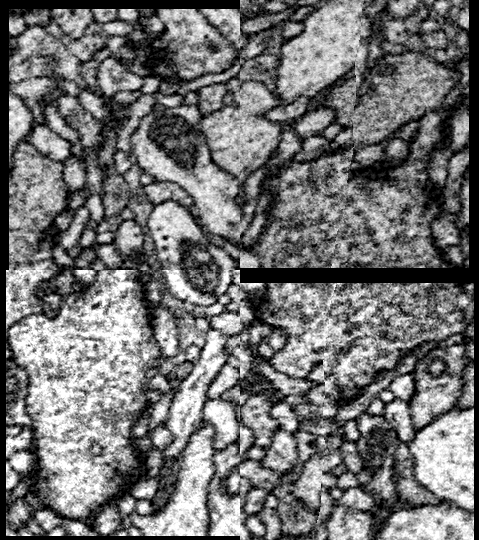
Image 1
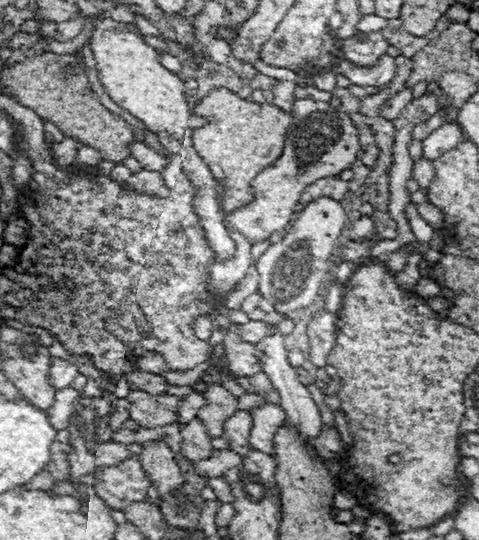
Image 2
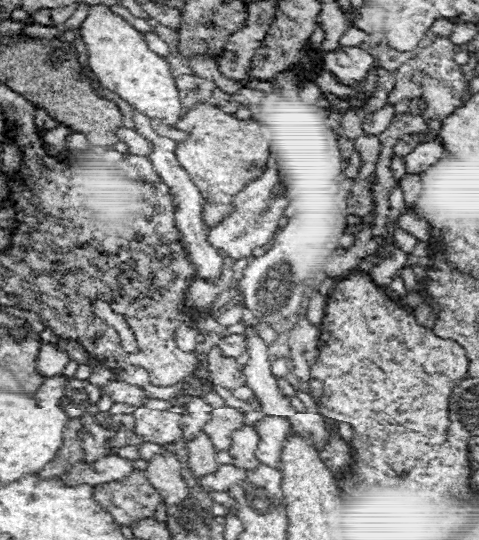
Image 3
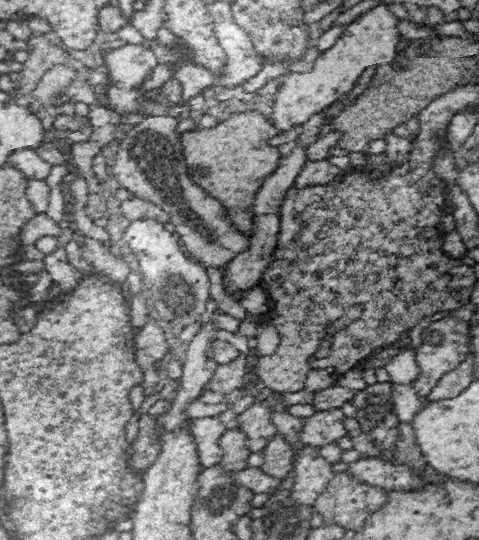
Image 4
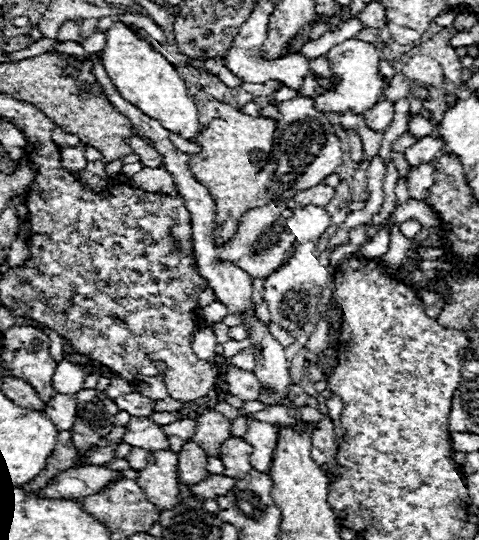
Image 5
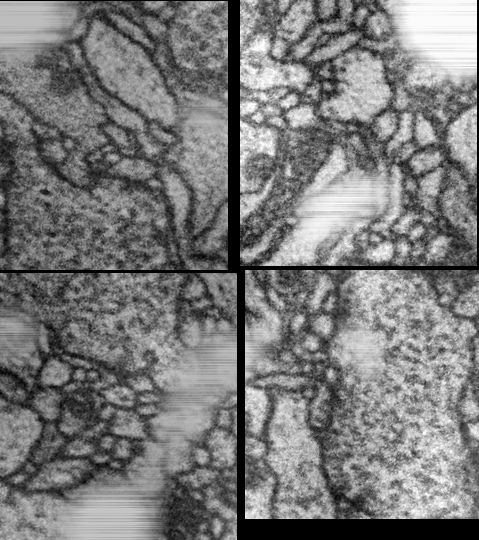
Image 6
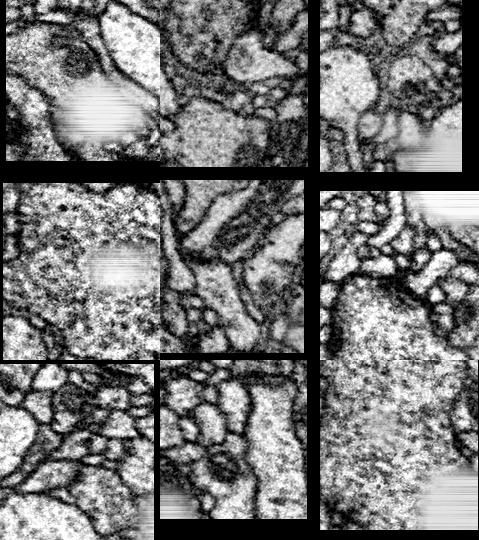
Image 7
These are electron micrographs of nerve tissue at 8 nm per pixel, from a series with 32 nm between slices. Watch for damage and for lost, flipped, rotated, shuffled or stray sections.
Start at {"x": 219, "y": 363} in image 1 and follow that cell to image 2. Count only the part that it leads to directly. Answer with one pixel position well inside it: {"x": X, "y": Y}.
{"x": 295, "y": 400}

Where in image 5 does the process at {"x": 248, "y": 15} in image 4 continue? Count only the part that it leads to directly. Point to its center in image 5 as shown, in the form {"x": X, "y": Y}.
{"x": 211, "y": 14}

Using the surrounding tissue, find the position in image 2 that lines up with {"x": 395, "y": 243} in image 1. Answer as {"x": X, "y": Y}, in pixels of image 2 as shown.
{"x": 65, "y": 242}

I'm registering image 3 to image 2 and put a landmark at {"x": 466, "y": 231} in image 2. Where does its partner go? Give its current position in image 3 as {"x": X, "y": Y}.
{"x": 450, "y": 244}

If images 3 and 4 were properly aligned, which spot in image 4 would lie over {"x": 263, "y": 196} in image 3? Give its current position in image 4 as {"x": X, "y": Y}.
{"x": 189, "y": 201}

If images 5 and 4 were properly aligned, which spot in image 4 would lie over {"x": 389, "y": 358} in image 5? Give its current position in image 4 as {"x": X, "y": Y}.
{"x": 67, "y": 373}

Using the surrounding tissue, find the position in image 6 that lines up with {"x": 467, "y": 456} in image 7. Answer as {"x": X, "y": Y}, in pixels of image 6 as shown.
{"x": 473, "y": 445}

